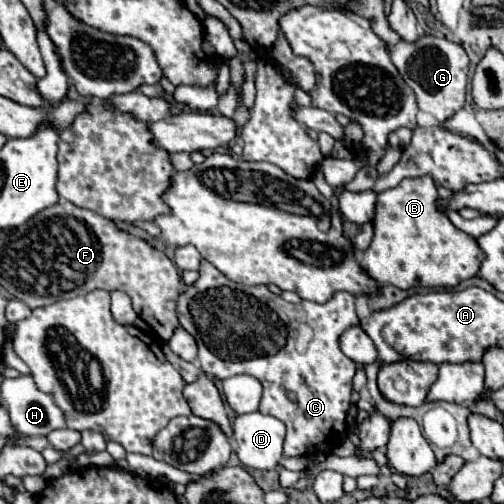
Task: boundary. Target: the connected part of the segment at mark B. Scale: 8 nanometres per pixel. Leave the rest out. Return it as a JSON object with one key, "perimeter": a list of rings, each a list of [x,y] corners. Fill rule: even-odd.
{"perimeter":[[[415,177],[405,179],[397,187],[387,189],[377,195],[375,219],[373,219],[373,241],[369,249],[361,255],[359,265],[381,285],[395,285],[399,289],[411,287],[455,287],[459,281],[475,277],[479,273],[479,265],[485,259],[477,241],[467,233],[459,231],[443,213],[435,209],[437,187],[431,177]]]}

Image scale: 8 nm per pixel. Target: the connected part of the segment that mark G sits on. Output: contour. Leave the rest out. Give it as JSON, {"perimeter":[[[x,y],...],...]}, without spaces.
{"perimeter":[[[421,35],[415,43],[399,41],[391,49],[391,59],[393,65],[399,69],[403,81],[409,85],[409,89],[413,89],[419,111],[425,111],[439,123],[443,123],[465,105],[469,59],[463,47],[459,47],[457,43],[433,35]]]}

